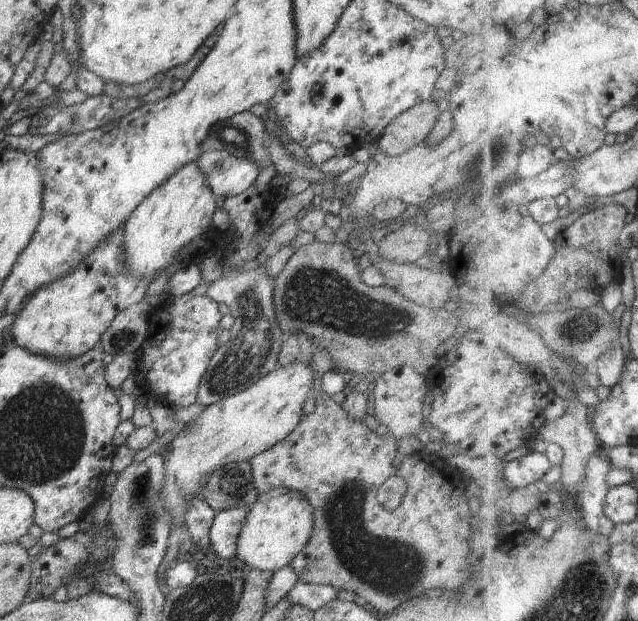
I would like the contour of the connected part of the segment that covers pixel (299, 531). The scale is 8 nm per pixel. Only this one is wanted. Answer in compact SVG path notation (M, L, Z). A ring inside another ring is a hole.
M277 488L260 494L249 507L236 543L236 557L245 565L264 572L276 572L287 567L303 551L312 534L313 508L298 491Z

